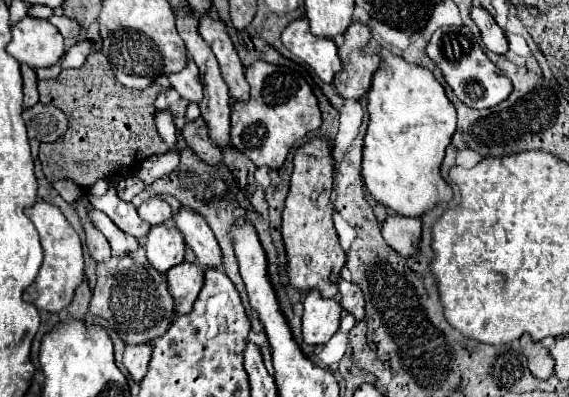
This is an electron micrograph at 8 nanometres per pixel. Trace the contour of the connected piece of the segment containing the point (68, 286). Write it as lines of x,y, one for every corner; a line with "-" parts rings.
37,203
37,205
29,207
25,213
41,237
45,259
43,259
37,279
33,281
33,285
23,293
22,297
27,303
33,303
37,309
43,309
49,313
59,313
65,307
69,307
69,303
73,301
75,289
83,283
83,267
85,265
83,265
81,239
75,233
75,229
67,223
65,215
55,205

